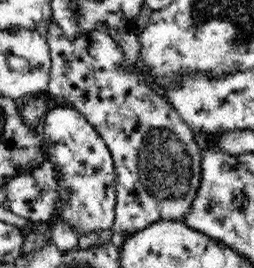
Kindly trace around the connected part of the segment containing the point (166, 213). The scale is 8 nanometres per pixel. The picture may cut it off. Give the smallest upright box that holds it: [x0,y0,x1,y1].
[46,22,202,236]

